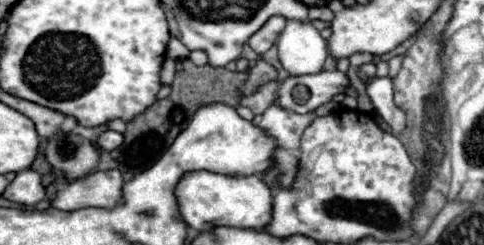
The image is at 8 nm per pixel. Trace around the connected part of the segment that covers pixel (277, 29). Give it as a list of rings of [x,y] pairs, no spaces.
[[[271,16],[251,38],[249,38],[249,46],[257,52],[257,54],[265,54],[275,40],[279,38],[281,30],[285,28],[287,20],[283,16]]]

